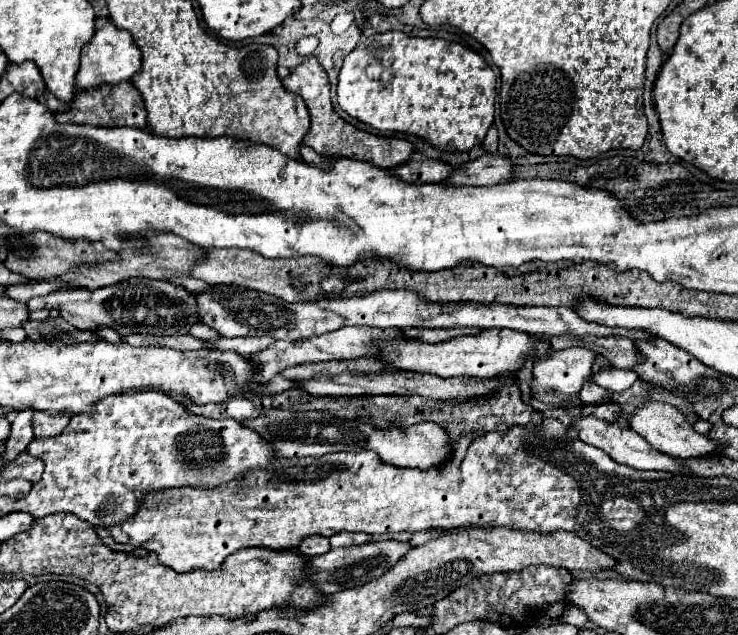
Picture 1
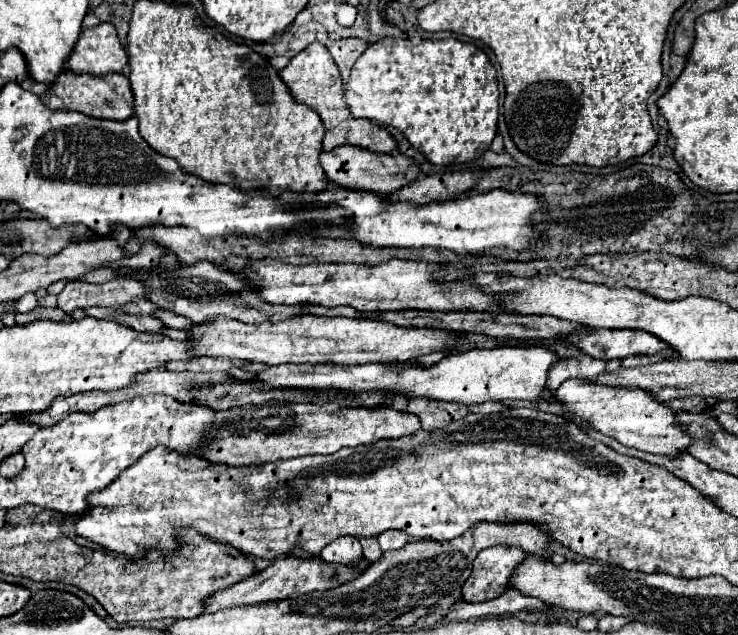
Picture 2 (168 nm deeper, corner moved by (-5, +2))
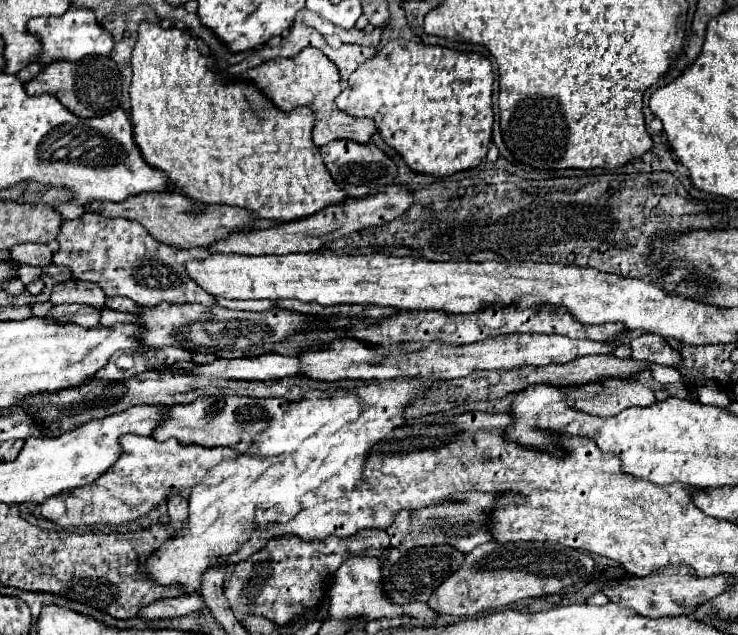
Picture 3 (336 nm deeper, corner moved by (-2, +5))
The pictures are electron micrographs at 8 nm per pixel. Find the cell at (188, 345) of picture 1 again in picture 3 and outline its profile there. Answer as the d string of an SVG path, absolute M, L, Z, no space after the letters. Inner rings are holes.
M57 305L45 315L45 319L53 319L59 323L73 323L81 327L95 327L99 325L101 313L99 309L85 305Z

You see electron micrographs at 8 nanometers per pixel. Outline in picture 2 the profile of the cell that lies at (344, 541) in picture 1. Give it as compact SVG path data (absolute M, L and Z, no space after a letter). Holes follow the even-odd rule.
M386 530L386 532L378 534L376 540L378 540L378 544L380 544L380 550L382 550L382 552L388 552L388 550L392 550L392 548L404 546L410 538L408 538L404 532L400 532L400 530Z

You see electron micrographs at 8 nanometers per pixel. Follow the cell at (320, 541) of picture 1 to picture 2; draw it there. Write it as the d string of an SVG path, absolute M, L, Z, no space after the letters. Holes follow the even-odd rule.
M342 536L332 540L324 550L320 552L320 558L326 562L338 562L338 564L356 564L362 558L362 546L360 538L356 536Z

